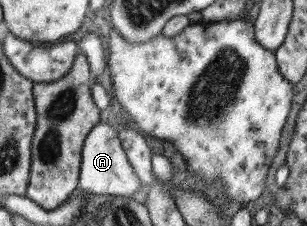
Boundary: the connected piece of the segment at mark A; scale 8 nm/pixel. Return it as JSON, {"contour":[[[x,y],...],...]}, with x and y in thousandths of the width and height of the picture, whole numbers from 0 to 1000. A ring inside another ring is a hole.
{"contour":[[[319,535],[287,588],[264,659],[264,735],[254,827],[238,854],[306,854],[436,881],[463,845],[463,796],[450,788],[430,726],[397,655],[384,580],[345,535]]]}

